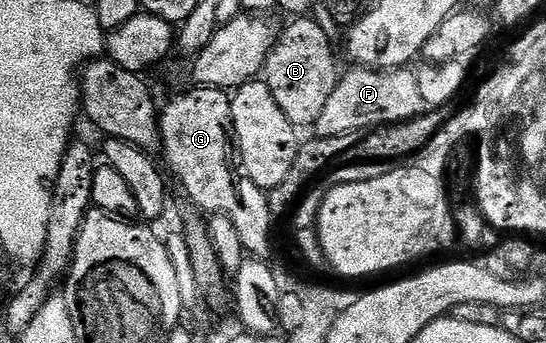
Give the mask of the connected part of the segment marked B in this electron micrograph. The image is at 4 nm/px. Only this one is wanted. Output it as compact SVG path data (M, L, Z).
M297 16L284 31L277 35L277 43L271 48L260 77L271 88L271 96L275 96L275 104L279 104L283 116L291 120L298 128L316 127L323 107L335 92L335 84L339 77L337 70L337 54L333 51L333 42L329 34L313 19L313 16Z

